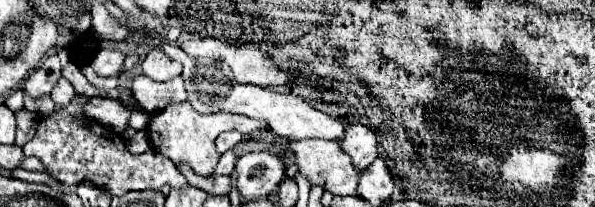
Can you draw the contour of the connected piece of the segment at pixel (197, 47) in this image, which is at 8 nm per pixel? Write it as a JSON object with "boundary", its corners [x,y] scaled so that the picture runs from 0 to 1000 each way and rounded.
{"boundary":[[[326,179],[326,188],[309,188],[303,237],[323,275],[353,275],[353,285],[380,304],[390,333],[393,382],[400,401],[420,401],[420,411],[437,411],[437,420],[464,420],[464,411],[477,411],[491,382],[487,353],[477,353],[464,324],[464,304],[457,295],[457,266],[450,246],[434,237],[434,217],[427,217],[427,208],[387,217],[387,208],[376,208],[376,198],[360,188],[360,179]]]}

